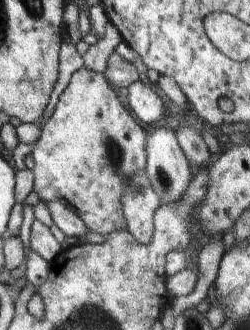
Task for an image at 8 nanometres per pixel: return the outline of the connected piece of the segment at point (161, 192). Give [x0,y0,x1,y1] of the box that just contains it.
[145,127,195,207]

